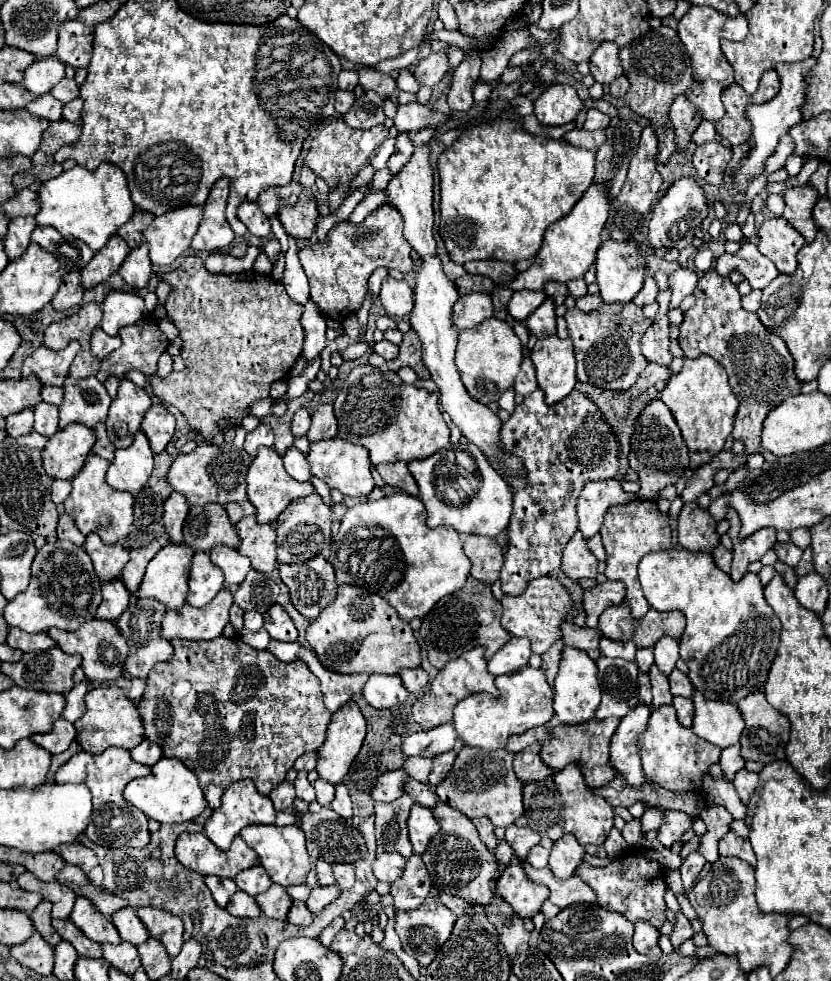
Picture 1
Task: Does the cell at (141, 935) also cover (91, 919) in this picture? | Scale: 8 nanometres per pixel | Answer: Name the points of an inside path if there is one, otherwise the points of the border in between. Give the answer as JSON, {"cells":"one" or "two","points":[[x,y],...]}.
{"cells":"two","points":[[110,917],[113,926],[116,926],[116,929],[118,930],[118,933],[120,934],[120,937],[123,940]]}

